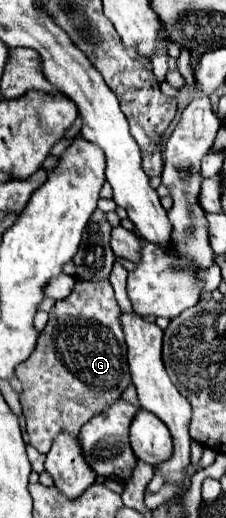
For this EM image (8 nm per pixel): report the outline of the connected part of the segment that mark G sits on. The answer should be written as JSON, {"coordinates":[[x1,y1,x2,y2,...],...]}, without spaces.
{"coordinates":[[106,278,76,282,72,294,64,300,58,300,56,306,50,310,50,320,46,328,40,332,34,354,22,364,18,364,18,372,16,372,24,390,20,402,26,418,26,430,30,436,30,444,38,452,48,454,54,436,58,436,60,432,68,432,76,436,92,416,96,416,98,412,120,400,120,394,132,382,128,358,126,358,128,348,124,342,120,314,122,312,114,300,114,290]]}

